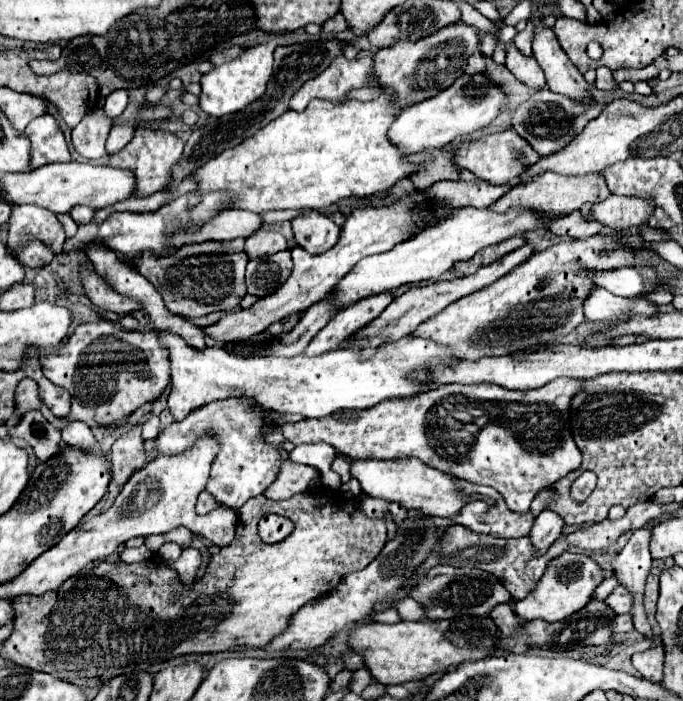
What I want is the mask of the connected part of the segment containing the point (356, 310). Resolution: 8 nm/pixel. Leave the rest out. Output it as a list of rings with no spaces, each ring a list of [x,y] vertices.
[[[390,292],[378,294],[378,296],[370,296],[366,300],[360,300],[358,304],[338,312],[328,324],[326,328],[322,328],[318,332],[318,336],[308,344],[306,348],[306,356],[320,356],[328,350],[334,350],[336,346],[344,344],[354,332],[358,332],[364,324],[372,322],[376,316],[380,316],[380,312],[394,300],[394,296]]]

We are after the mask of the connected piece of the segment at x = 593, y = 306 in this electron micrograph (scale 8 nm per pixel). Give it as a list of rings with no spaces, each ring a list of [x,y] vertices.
[[[594,288],[588,298],[584,300],[584,316],[592,322],[604,322],[604,320],[620,320],[622,316],[634,316],[634,314],[658,314],[656,306],[638,298],[628,300],[622,296],[614,296],[612,292],[606,292],[602,288]]]

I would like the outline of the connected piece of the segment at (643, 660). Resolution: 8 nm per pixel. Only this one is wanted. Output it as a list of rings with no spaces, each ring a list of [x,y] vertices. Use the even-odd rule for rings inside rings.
[[[660,646],[650,648],[642,654],[634,654],[632,664],[642,674],[642,678],[650,682],[660,682],[664,678],[664,650]]]

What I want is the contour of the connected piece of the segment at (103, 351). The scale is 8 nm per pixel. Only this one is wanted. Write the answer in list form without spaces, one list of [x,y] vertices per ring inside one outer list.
[[[100,320],[94,324],[80,324],[68,342],[52,354],[42,358],[44,376],[70,392],[72,412],[70,422],[84,422],[94,428],[100,426],[106,434],[116,434],[116,426],[126,422],[140,404],[160,398],[170,382],[168,348],[160,344],[158,332],[126,332],[118,324]]]

